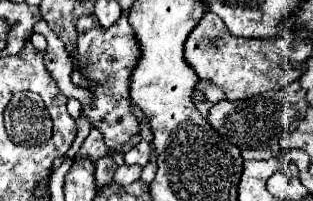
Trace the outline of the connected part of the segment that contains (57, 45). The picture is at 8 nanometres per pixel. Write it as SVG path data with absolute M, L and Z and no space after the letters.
M40 20L34 26L34 32L42 34L48 42L48 48L44 52L44 64L50 72L50 76L56 80L60 86L60 92L68 98L76 98L82 106L88 106L92 102L88 90L80 90L76 84L72 84L70 74L72 74L72 60L64 50L64 44L60 38L49 28L46 21Z

